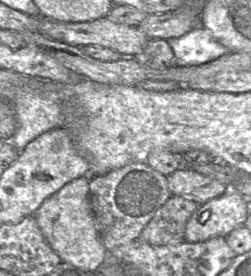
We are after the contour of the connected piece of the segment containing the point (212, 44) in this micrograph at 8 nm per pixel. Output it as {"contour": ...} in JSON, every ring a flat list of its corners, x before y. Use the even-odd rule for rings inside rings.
{"contour":[[202,26,167,41,175,54,174,67,198,66,230,53,228,48,219,43,212,33]]}

